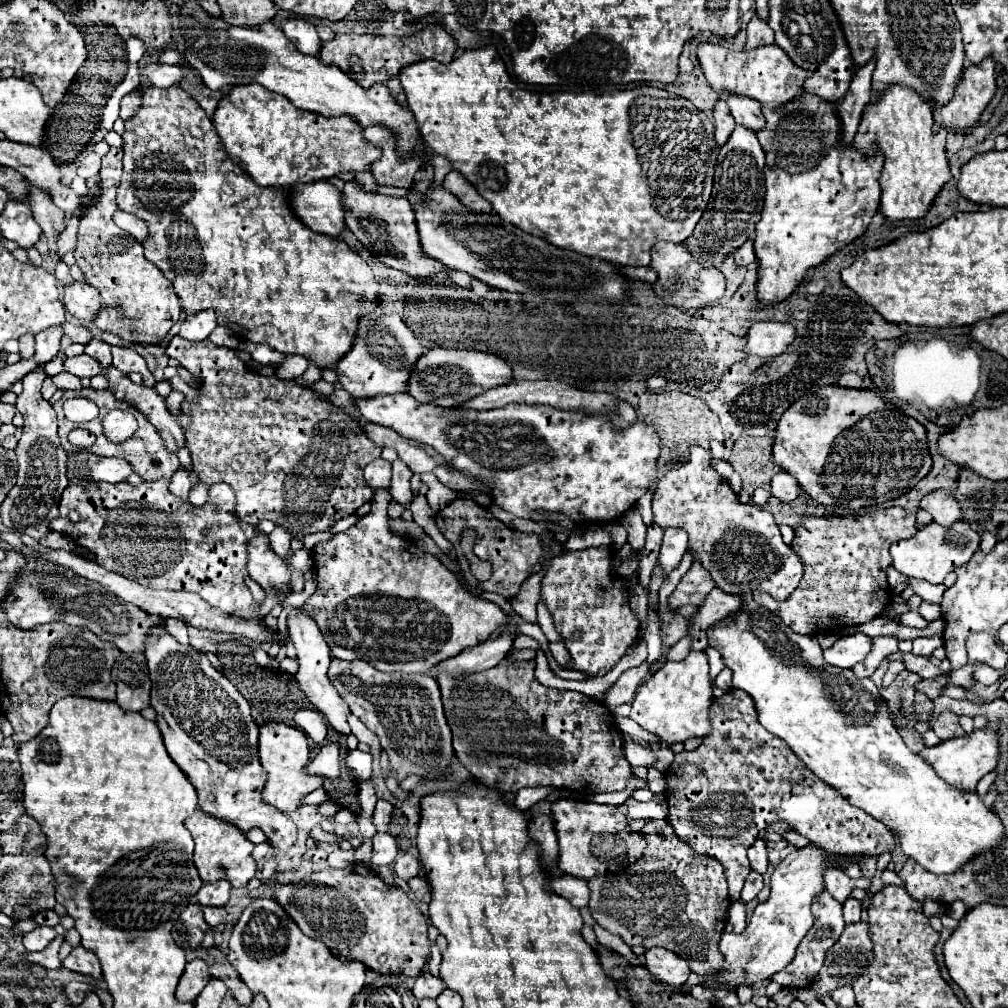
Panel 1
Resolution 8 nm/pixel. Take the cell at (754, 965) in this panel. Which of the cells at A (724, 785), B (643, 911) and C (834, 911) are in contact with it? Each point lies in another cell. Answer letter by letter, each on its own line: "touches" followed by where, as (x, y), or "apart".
A: touches (821, 848)
B: touches (719, 954)
C: touches (804, 936)

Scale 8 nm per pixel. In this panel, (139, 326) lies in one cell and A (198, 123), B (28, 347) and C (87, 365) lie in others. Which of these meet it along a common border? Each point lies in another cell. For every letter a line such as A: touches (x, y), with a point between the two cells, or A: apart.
A: touches (163, 274)
B: apart
C: apart

